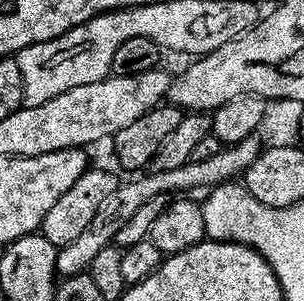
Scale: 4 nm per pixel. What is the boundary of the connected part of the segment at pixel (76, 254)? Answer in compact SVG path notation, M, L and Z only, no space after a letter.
M255 133L246 136L244 140L223 147L218 155L210 156L207 160L191 160L179 168L152 170L148 173L133 177L136 178L134 180L119 183L113 192L110 192L110 197L99 206L94 220L90 220L90 225L76 239L70 240L70 244L66 244L57 249L57 275L63 276L64 278L73 278L75 274L85 273L88 266L94 260L94 256L98 256L98 252L102 252L102 248L106 248L115 243L116 237L118 236L118 228L122 228L122 224L126 224L126 220L130 220L130 216L134 216L134 212L138 212L138 208L142 208L142 204L148 203L154 196L162 194L169 196L173 194L184 194L192 192L188 190L202 187L202 189L208 190L223 182L233 181L240 175L243 175L246 168L257 159L257 156L260 155L263 149L263 139Z

